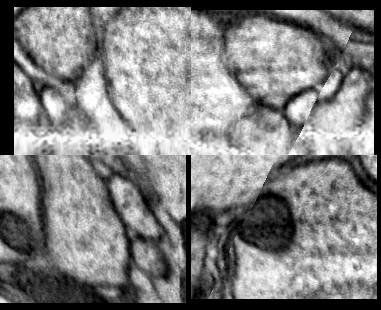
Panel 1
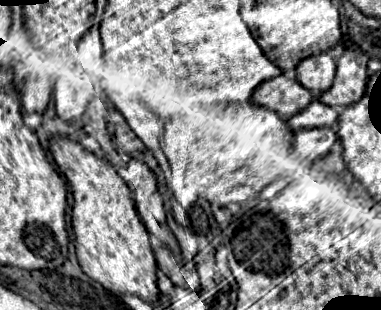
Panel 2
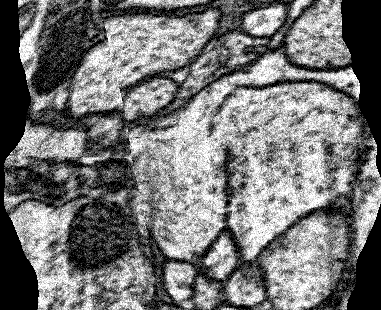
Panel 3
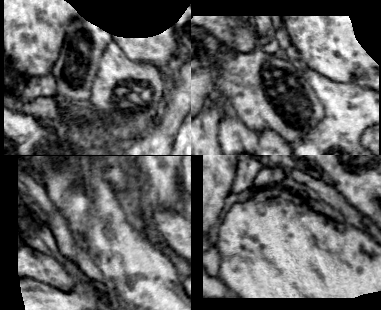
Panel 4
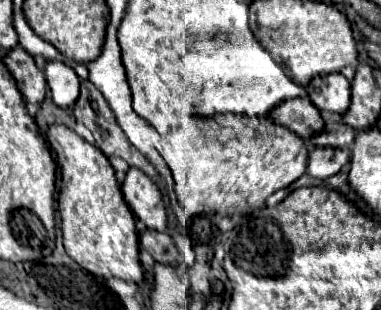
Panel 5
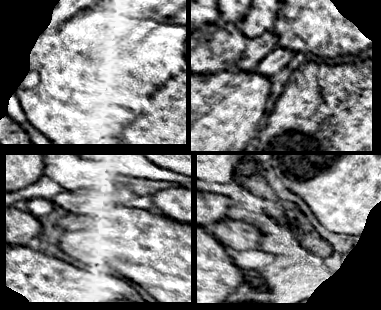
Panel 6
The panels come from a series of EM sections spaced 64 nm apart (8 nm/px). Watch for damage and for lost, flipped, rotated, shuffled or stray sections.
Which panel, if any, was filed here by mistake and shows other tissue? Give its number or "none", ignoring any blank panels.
4

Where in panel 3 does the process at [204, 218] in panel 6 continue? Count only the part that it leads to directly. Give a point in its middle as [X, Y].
[142, 102]

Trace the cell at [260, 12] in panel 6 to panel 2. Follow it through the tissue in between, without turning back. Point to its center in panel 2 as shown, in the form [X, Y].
[351, 82]

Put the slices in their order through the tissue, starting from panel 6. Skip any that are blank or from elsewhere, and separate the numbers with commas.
6, 1, 2, 5, 3

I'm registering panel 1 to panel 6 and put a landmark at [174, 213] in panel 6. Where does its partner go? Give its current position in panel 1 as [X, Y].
[115, 202]

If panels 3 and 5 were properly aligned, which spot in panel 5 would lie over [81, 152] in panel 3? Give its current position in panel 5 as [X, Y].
[180, 267]

